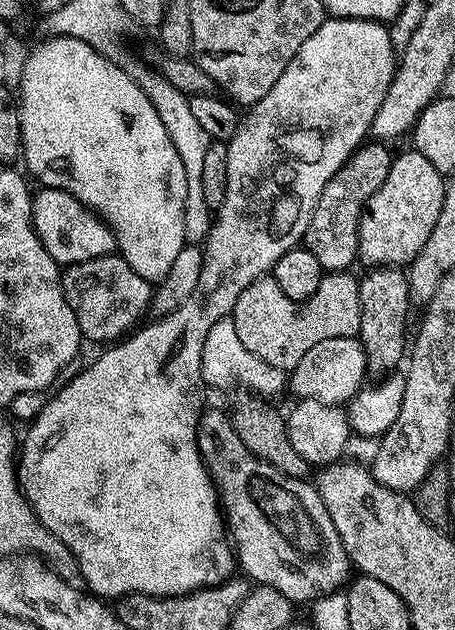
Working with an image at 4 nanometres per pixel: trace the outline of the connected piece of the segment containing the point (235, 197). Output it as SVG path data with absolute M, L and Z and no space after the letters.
M328 17L297 48L297 56L289 60L285 72L277 76L277 84L261 96L240 117L239 127L226 143L227 148L227 183L225 184L225 200L217 207L211 230L207 233L202 243L203 267L201 276L197 279L197 288L189 295L189 300L181 304L173 312L156 317L155 322L148 326L140 325L134 332L128 333L122 340L108 345L107 350L100 358L96 357L73 380L62 383L54 391L55 395L39 410L39 415L31 422L27 435L22 435L21 445L17 450L17 481L20 490L27 497L27 502L33 508L33 512L39 518L39 522L45 528L49 528L69 548L69 552L77 560L80 579L85 583L90 593L103 600L118 600L126 594L148 594L154 598L172 598L182 594L192 594L194 590L204 590L210 586L219 586L236 573L237 563L233 553L233 547L225 533L225 518L221 513L219 495L215 492L215 483L211 480L211 473L207 471L207 465L203 457L199 455L199 449L195 443L195 433L199 416L205 403L197 391L191 390L191 386L204 385L202 376L202 346L209 336L211 323L228 317L234 311L237 300L253 280L270 275L275 269L275 262L285 256L285 252L296 249L302 243L305 232L309 228L309 220L313 216L313 208L321 196L321 192L329 184L331 177L347 163L347 159L364 145L365 139L371 132L371 121L377 116L385 96L389 92L391 82L395 78L397 65L397 51L390 42L388 27L382 22L365 20L364 18L336 18Z

